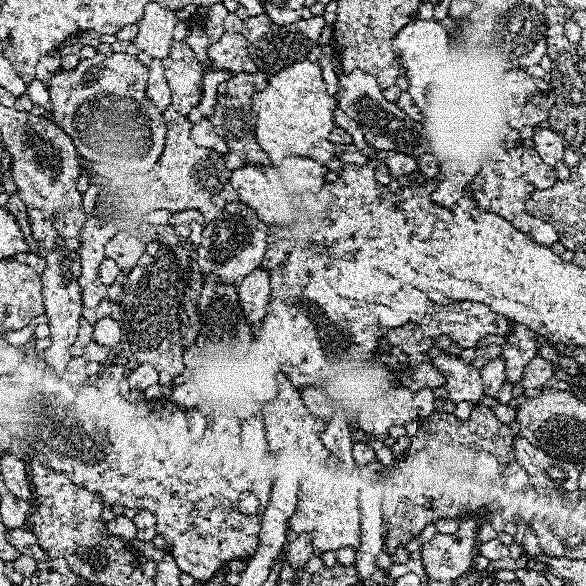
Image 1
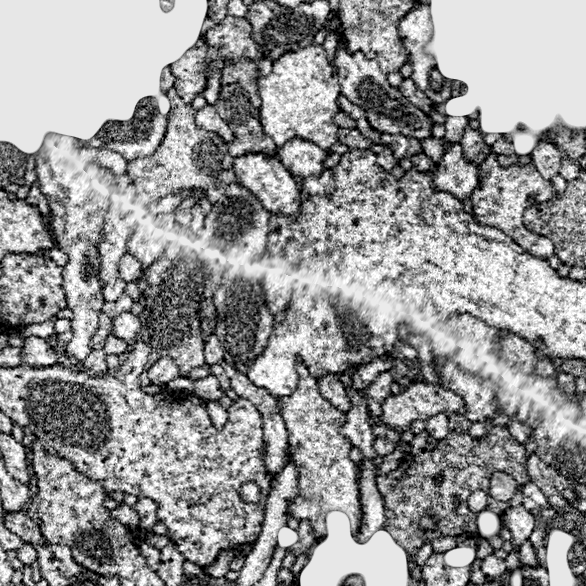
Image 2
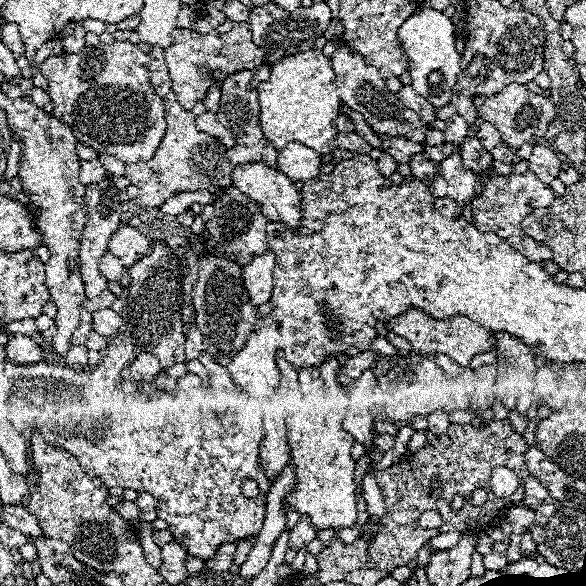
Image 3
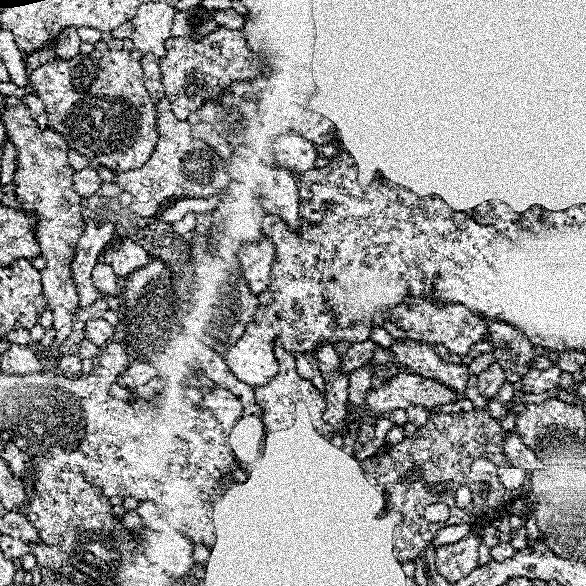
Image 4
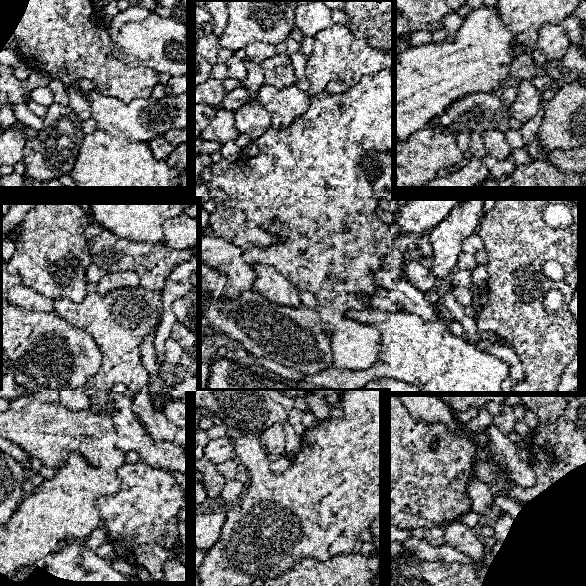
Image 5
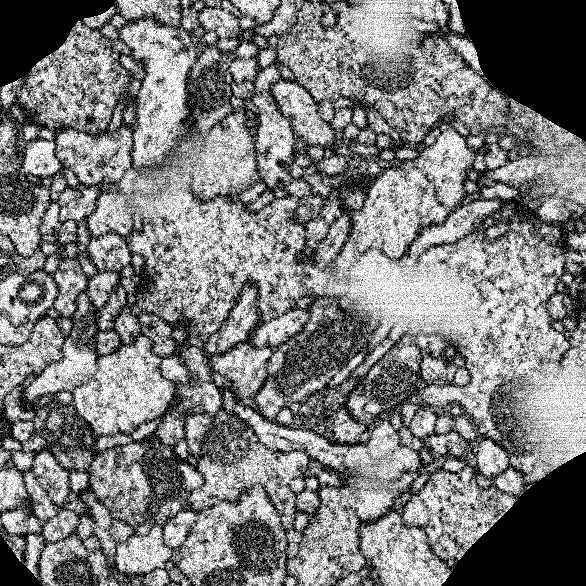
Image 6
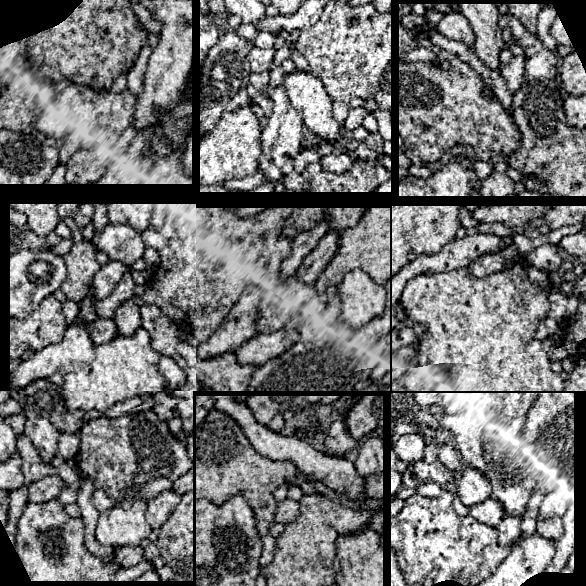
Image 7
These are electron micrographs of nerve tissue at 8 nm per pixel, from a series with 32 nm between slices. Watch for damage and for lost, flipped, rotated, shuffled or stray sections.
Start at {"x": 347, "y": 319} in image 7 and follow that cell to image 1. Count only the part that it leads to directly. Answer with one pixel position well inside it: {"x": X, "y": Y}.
{"x": 358, "y": 261}

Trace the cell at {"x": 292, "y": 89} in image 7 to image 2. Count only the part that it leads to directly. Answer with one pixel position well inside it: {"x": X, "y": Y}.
{"x": 421, "y": 402}

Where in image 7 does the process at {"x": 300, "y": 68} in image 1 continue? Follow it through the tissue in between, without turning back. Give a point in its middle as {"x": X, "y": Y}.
{"x": 124, "y": 380}

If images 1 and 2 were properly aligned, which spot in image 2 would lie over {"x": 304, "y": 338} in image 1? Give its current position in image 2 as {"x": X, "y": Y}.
{"x": 325, "y": 331}

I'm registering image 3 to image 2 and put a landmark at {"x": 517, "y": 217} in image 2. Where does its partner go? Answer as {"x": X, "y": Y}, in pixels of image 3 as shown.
{"x": 517, "y": 222}

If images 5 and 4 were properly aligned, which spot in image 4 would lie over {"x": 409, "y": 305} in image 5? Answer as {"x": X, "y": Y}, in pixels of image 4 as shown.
{"x": 330, "y": 393}

